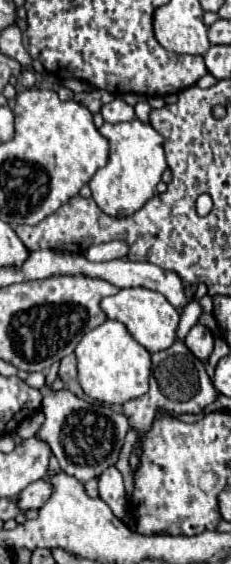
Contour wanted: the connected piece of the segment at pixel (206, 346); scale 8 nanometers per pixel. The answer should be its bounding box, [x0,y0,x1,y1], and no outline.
[184,323,214,361]

